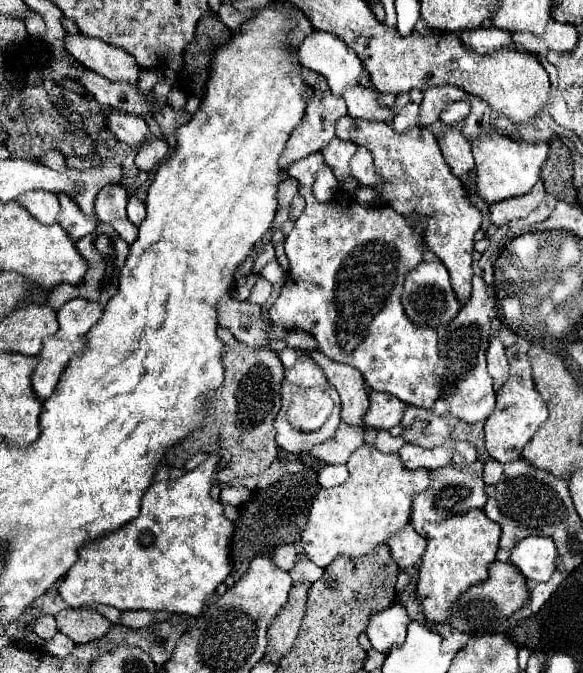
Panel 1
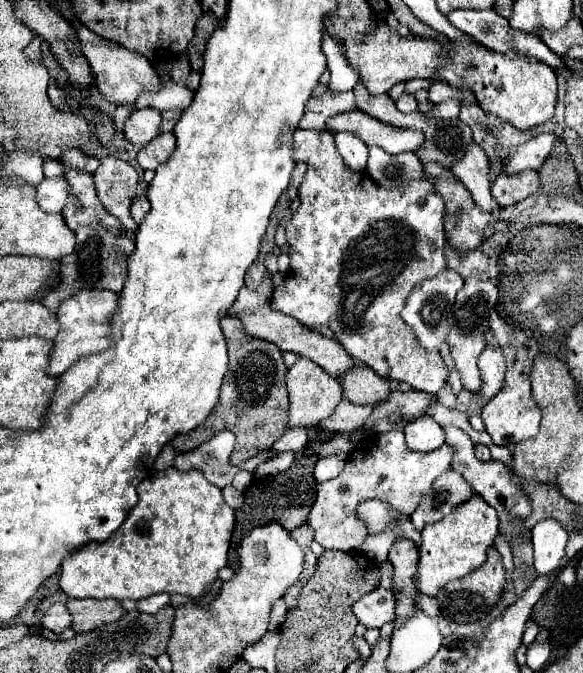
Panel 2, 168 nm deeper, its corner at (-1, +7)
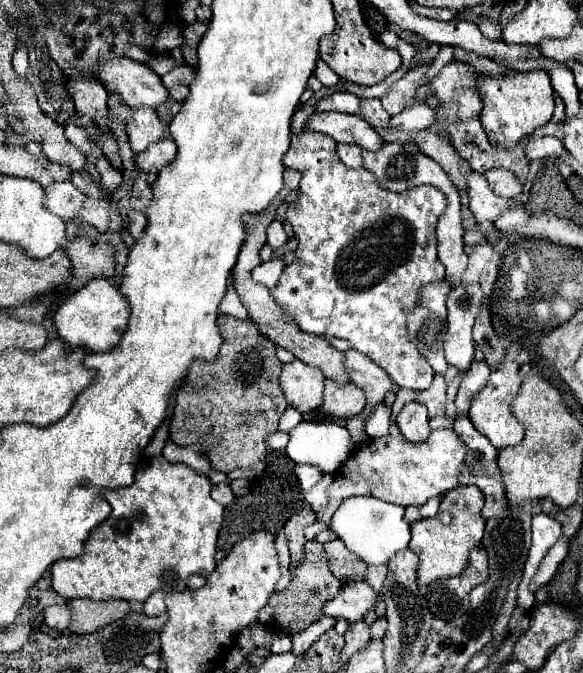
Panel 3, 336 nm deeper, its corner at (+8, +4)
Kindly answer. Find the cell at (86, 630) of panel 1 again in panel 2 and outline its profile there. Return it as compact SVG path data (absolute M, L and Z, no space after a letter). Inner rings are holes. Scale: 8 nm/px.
M68 600L66 602L72 614L72 630L78 634L96 630L104 624L116 622L124 610L118 600Z

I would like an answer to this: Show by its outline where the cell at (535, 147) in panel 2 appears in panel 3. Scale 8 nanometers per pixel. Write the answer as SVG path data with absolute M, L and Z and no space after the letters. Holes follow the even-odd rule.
M531 137L525 141L525 155L529 161L543 159L543 157L561 157L565 151L563 141L557 137Z

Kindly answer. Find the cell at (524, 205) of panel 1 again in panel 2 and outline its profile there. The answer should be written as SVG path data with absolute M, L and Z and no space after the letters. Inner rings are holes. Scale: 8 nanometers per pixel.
M534 170L522 172L522 176L516 176L516 178L500 174L492 184L492 196L502 208L506 208L506 206L518 204L526 196L536 194L538 188L540 188L540 176Z

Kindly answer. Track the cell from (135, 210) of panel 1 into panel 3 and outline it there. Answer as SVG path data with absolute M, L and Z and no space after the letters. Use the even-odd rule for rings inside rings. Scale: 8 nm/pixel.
M129 211L127 219L129 219L129 233L131 233L135 239L137 239L137 237L141 237L141 235L143 235L143 231L145 231L145 227L147 227L147 217L145 217L143 213Z

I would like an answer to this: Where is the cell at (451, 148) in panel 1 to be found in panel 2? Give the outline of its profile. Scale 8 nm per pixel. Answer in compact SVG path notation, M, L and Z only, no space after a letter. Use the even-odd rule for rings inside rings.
M470 142L466 146L464 156L452 166L452 174L470 190L474 202L482 210L494 210L498 204L490 194L490 180L488 180L488 156L478 144Z

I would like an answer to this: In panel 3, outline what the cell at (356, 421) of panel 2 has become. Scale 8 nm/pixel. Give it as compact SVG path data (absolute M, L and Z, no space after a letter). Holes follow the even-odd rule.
M325 379L325 401L323 413L349 419L363 411L365 407L365 391L361 391L355 383L337 383L333 379Z

